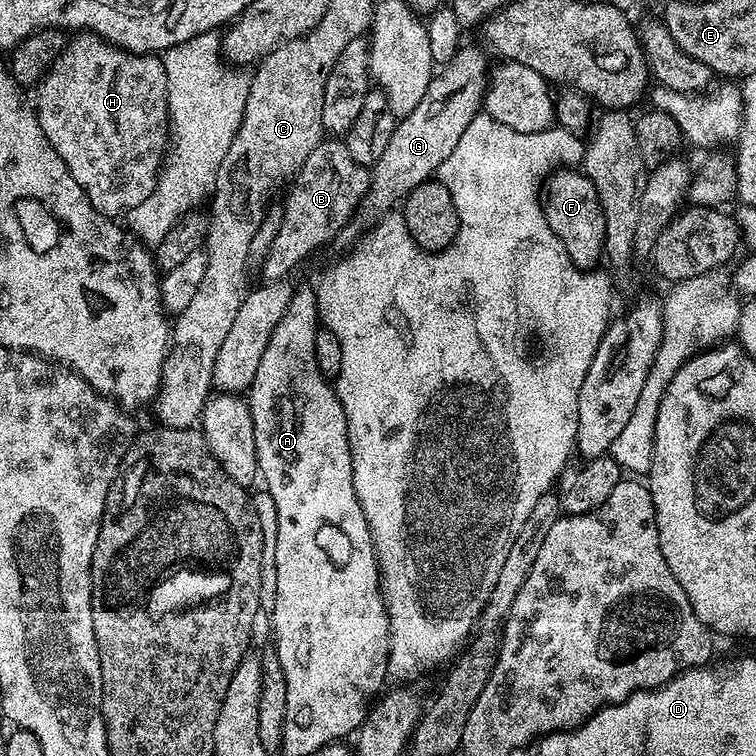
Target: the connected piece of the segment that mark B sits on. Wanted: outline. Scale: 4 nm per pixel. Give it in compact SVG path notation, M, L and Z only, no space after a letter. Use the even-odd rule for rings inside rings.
M343 139L321 140L291 181L292 189L284 204L284 216L279 217L278 234L274 234L274 246L270 246L262 265L263 279L285 279L295 264L302 263L327 240L329 243L355 217L356 208L368 189L369 179L369 169L350 158L350 150Z

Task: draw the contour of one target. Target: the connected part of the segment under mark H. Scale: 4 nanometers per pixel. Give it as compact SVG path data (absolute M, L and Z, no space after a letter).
M87 30L73 36L76 37L65 43L56 61L44 73L38 85L40 93L36 96L34 111L40 120L40 125L50 142L50 146L54 146L54 150L58 150L62 162L66 162L66 170L70 170L74 182L78 182L78 186L82 186L82 190L88 195L89 202L104 216L116 218L119 217L119 212L120 215L127 214L131 208L138 206L138 202L146 202L146 198L150 198L150 194L156 188L156 177L159 176L160 169L165 163L164 151L167 148L169 151L170 148L170 72L169 69L168 72L164 69L164 64L160 61L163 59L159 55L125 52L124 49L117 48L116 45L108 43L107 40L101 40L99 36Z

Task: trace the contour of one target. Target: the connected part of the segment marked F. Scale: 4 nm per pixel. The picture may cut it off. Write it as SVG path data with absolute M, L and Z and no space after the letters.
M561 167L548 176L543 186L542 199L546 222L566 246L570 262L574 262L574 266L581 270L595 269L599 265L596 263L600 256L602 260L605 255L606 222L602 206L598 202L598 190L594 190L594 182L590 182L590 178L585 176L583 171Z

